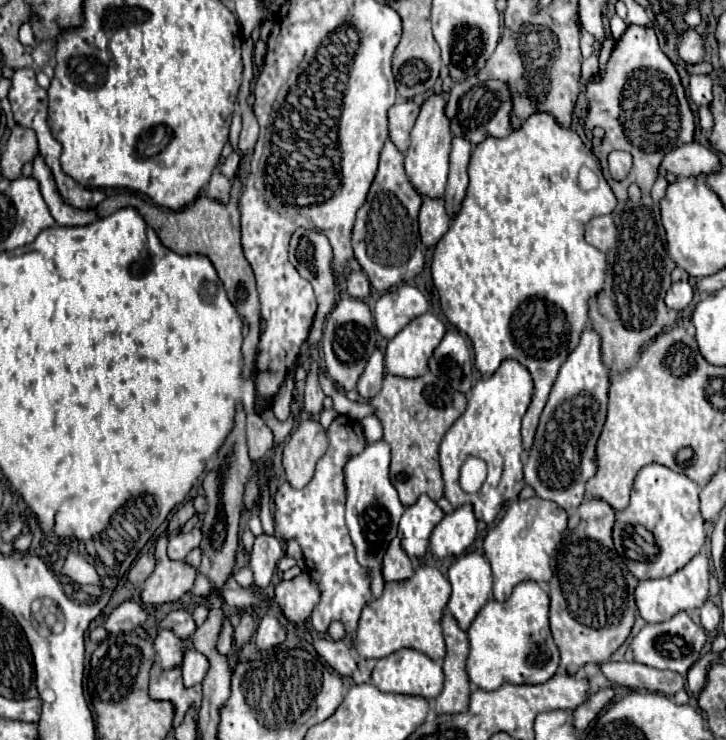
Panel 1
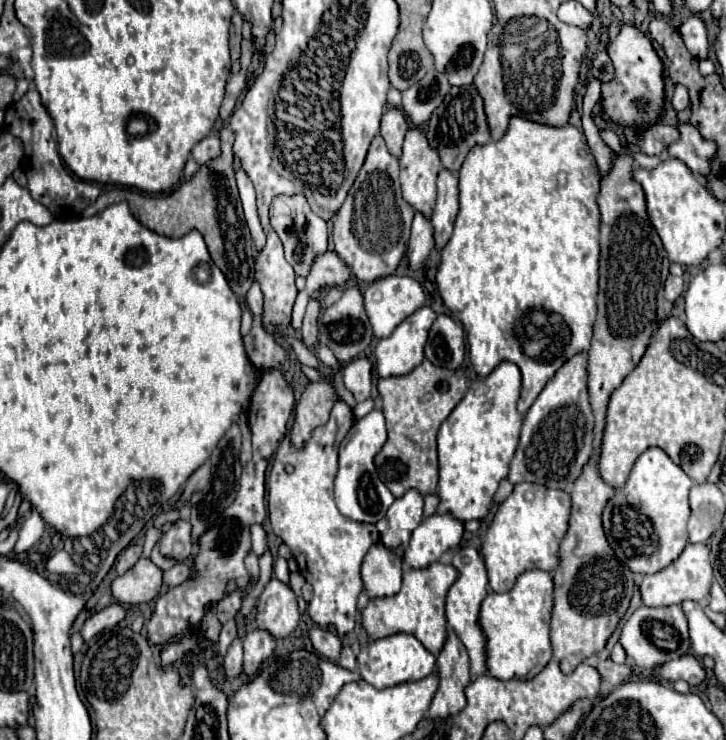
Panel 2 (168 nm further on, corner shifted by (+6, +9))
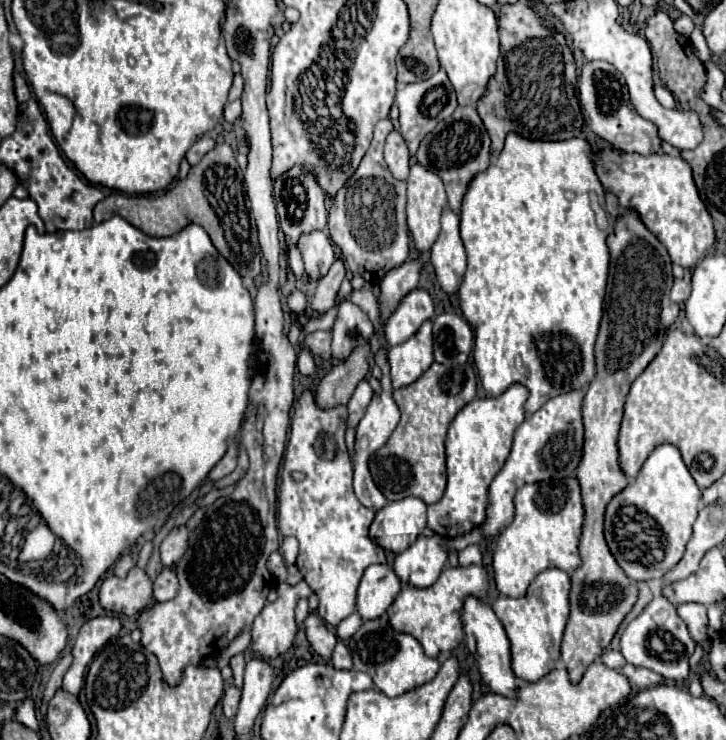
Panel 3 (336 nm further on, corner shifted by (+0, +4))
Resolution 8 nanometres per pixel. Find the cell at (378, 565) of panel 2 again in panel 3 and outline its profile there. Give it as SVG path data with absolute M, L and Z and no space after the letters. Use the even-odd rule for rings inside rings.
M372 564L366 568L356 598L356 610L364 620L380 618L400 592L400 578L388 564Z

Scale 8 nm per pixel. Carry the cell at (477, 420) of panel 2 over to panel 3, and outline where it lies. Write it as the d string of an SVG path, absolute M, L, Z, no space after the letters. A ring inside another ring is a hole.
M512 384L500 396L476 398L468 402L456 414L446 438L448 486L442 500L428 506L428 526L436 534L444 534L444 538L456 538L468 534L472 528L480 526L486 520L488 488L510 456L514 432L526 418L526 400L528 388L522 384Z

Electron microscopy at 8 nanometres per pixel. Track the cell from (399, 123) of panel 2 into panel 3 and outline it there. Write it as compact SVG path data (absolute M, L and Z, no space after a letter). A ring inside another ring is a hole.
M392 130L386 138L386 148L384 148L384 158L386 164L390 168L390 172L394 174L394 178L398 180L406 180L408 178L408 146L402 140L402 134Z

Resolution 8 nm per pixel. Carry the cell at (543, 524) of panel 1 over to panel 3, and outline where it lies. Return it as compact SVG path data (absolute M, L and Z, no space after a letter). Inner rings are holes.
M576 478L538 482L522 486L514 496L514 518L498 534L494 544L492 568L496 588L510 598L526 594L530 582L548 568L574 572L580 566L578 538L582 530L584 508L580 500L580 486Z

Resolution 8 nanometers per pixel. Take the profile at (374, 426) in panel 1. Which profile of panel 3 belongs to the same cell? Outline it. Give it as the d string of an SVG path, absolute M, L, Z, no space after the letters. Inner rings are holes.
M426 320L404 344L390 348L388 362L394 390L418 380L418 376L434 362L432 322Z

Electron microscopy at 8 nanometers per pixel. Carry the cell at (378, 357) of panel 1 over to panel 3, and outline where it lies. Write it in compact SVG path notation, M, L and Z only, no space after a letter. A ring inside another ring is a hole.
M362 380L356 386L356 392L348 402L348 426L356 426L362 420L362 416L366 414L368 404L372 402L372 396L374 396L372 386L368 384L368 380Z

